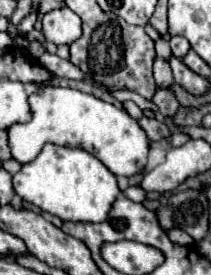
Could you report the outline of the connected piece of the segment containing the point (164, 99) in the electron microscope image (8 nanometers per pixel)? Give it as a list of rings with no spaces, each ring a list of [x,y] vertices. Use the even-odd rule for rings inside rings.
[[[158,89],[158,91],[154,93],[152,101],[158,105],[158,109],[160,109],[162,115],[174,115],[174,113],[178,111],[178,101],[176,101],[176,97],[172,95],[170,89]]]

